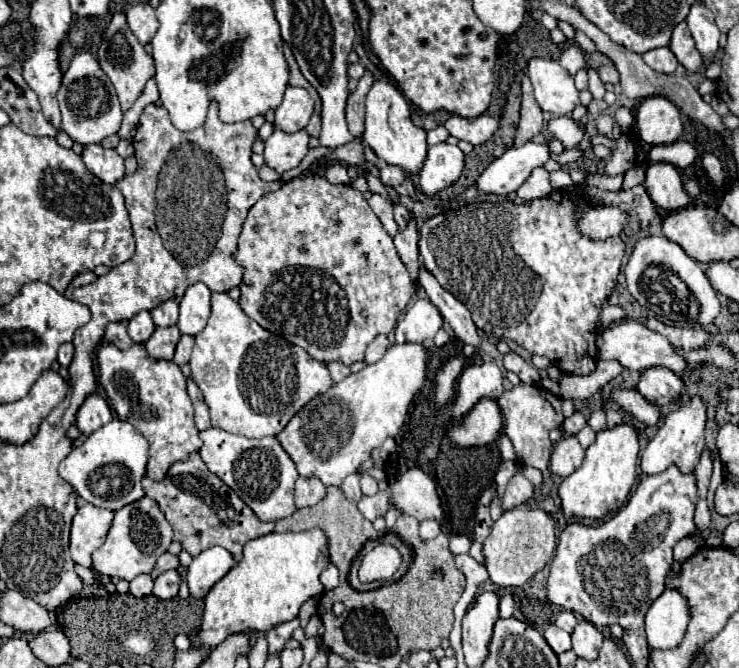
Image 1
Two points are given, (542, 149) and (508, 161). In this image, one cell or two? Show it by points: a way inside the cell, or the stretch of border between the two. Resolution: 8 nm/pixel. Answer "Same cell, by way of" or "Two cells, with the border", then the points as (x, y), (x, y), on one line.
Same cell, by way of (525, 155)

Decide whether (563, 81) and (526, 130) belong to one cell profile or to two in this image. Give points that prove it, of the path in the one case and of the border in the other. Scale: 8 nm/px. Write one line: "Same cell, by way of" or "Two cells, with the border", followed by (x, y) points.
Two cells, with the border (526, 70), (528, 71), (529, 78), (533, 83), (535, 98), (537, 99), (539, 106), (541, 106), (545, 114)

